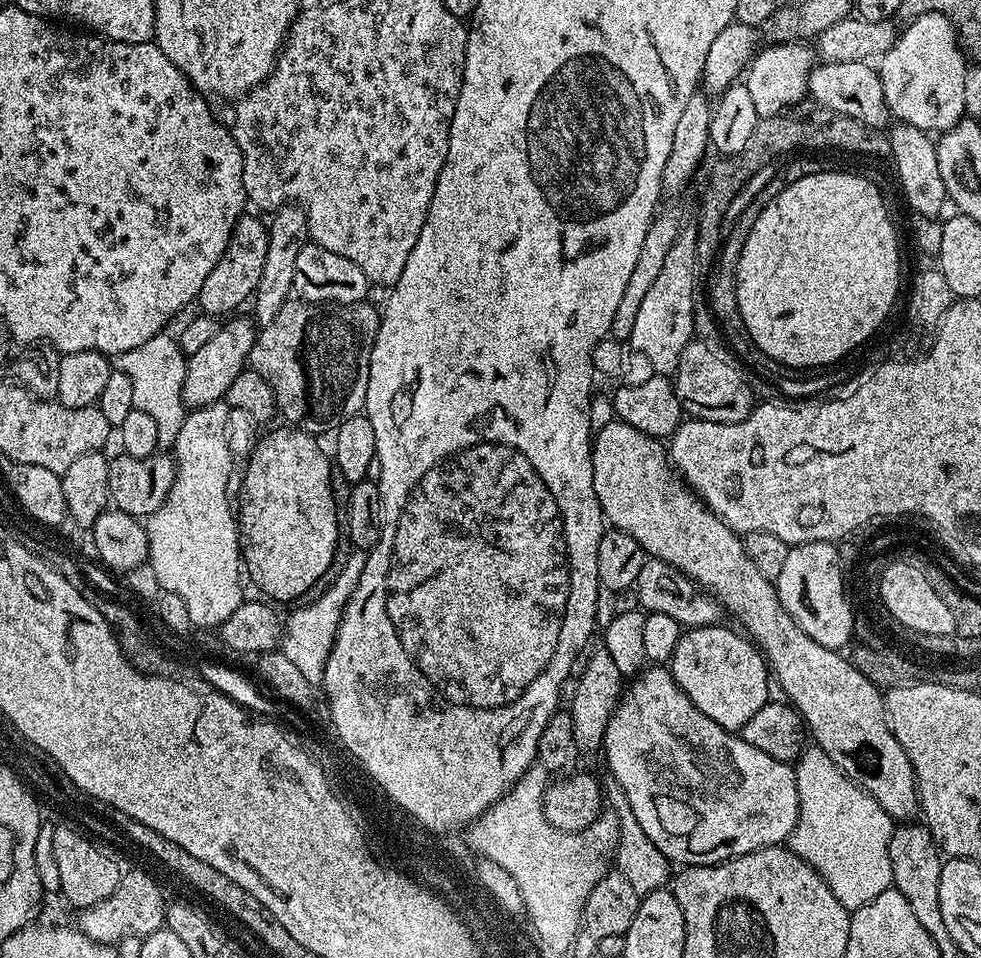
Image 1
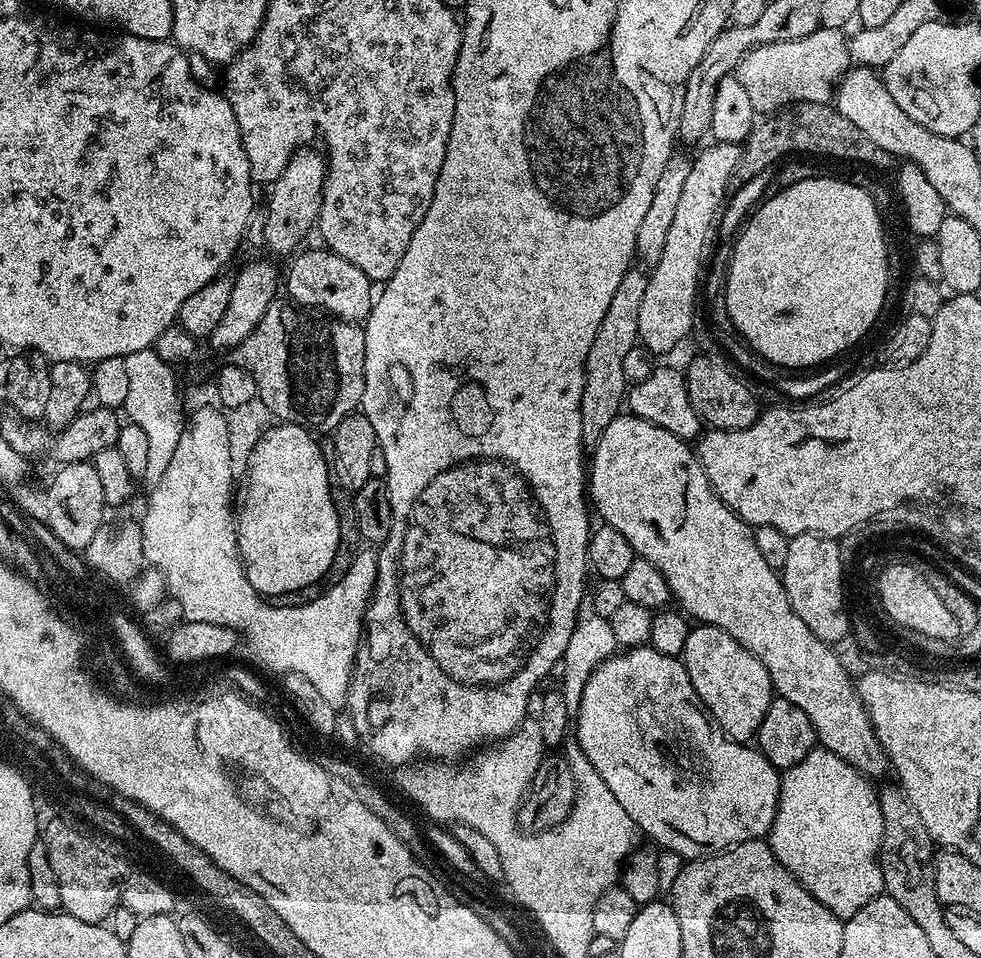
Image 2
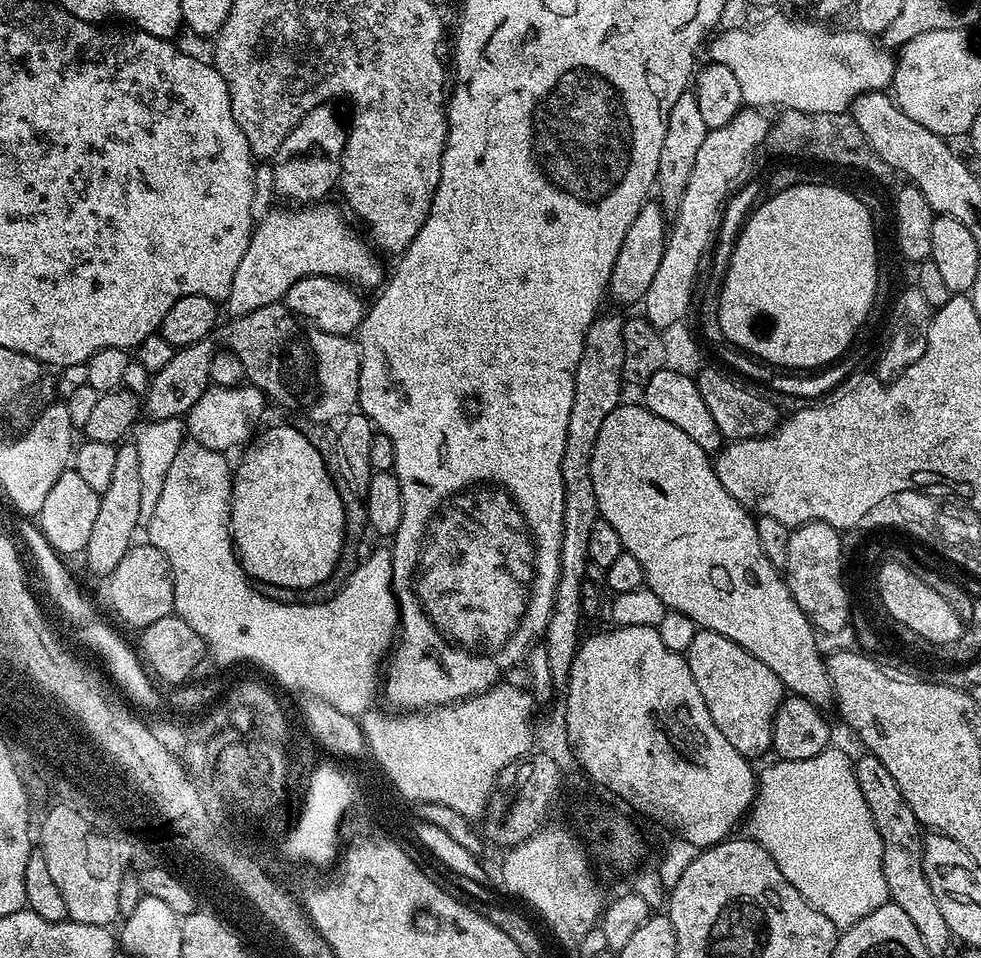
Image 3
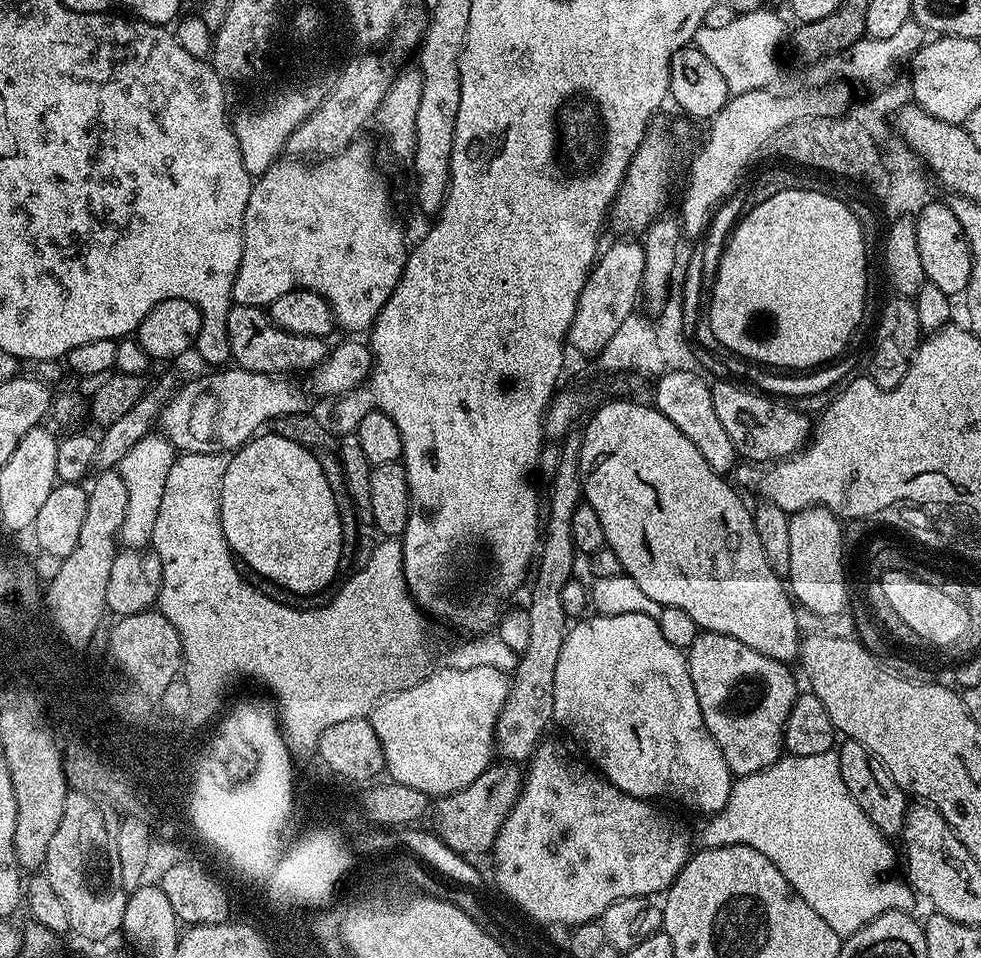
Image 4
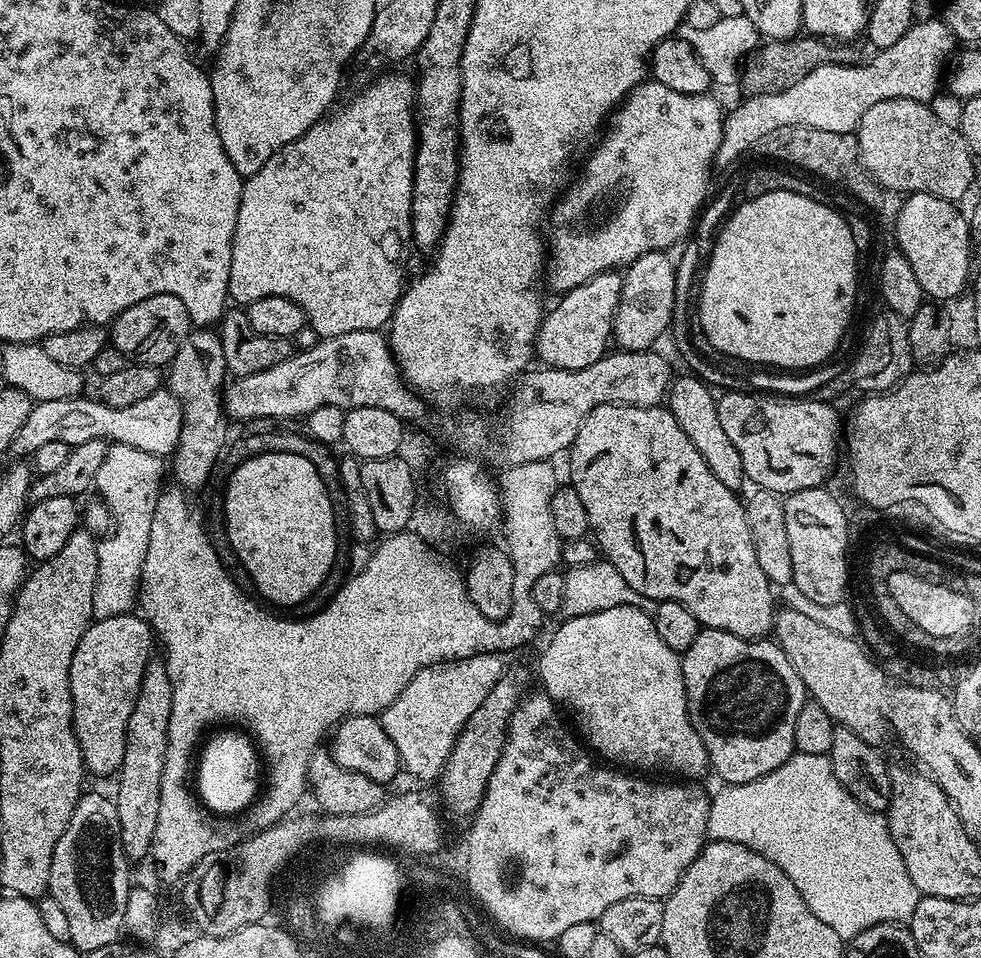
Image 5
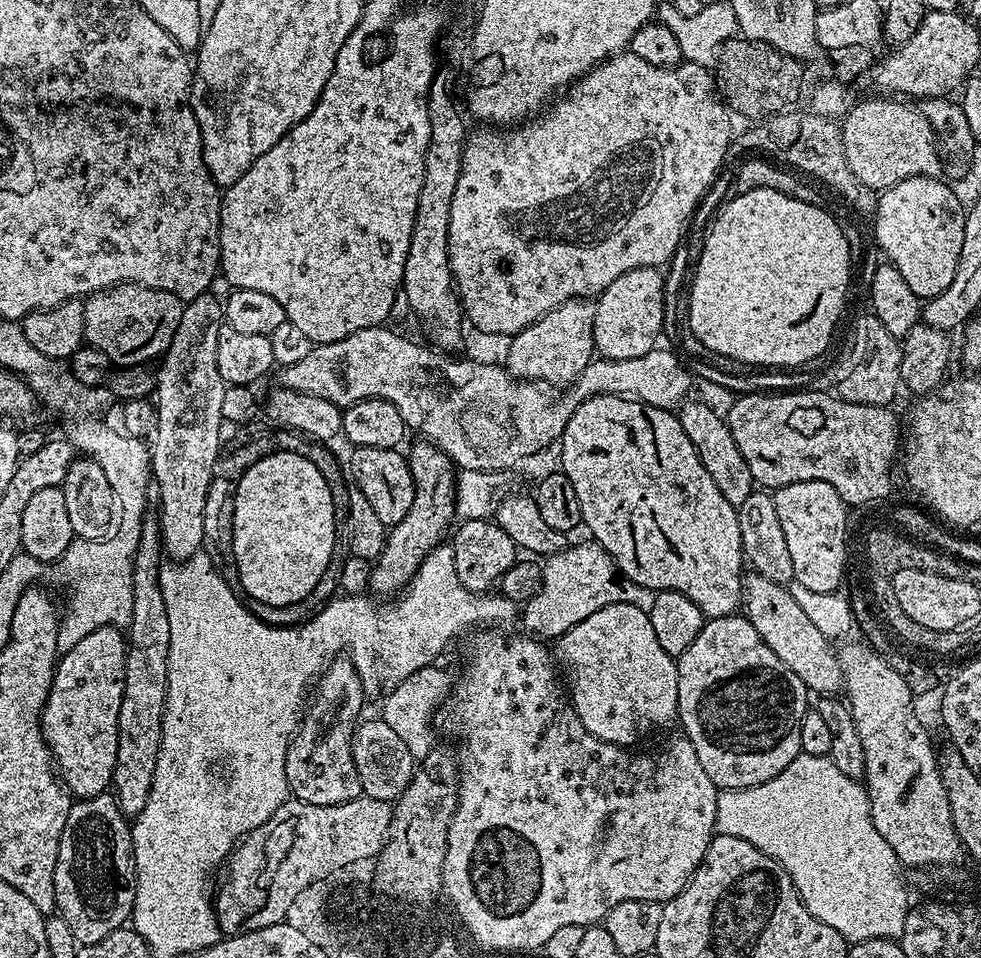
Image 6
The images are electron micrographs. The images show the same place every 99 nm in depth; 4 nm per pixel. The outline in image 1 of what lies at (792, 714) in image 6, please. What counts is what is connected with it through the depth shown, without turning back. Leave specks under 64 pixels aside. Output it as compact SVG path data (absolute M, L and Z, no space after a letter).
M723 626L699 627L685 631L670 661L670 671L678 686L718 726L739 733L741 728L768 703L770 669L764 655L747 635Z

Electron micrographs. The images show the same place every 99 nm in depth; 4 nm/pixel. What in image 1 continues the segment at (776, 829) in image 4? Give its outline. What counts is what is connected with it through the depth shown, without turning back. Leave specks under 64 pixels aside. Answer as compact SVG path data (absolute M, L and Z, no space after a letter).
M805 747L794 764L798 782L798 822L787 847L830 886L834 898L850 910L866 906L892 887L890 838L894 821L865 788L857 786L826 750Z

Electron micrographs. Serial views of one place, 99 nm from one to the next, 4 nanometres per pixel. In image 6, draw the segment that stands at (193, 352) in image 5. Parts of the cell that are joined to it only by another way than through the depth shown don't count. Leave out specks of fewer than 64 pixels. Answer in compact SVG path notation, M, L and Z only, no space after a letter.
M212 294L187 301L182 310L182 322L178 322L178 330L174 330L174 338L159 361L160 368L158 364L154 372L154 435L150 440L152 478L155 495L156 492L160 495L158 519L162 533L162 548L167 557L174 562L188 560L204 546L206 502L214 487L212 475L217 475L218 461L222 456L220 427L224 428L226 424L222 414L226 385L222 374L218 374L218 334L225 324L224 305L219 299L216 301Z

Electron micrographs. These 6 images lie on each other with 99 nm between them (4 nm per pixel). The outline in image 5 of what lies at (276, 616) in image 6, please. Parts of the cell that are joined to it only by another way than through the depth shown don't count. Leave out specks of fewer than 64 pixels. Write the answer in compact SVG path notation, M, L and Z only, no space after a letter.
M256 432L253 436L244 436L236 445L233 443L232 456L233 461L239 462L249 460L252 456L260 456L264 452L285 452L286 454L298 454L302 458L306 458L306 462L314 462L314 466L318 470L318 474L324 480L324 485L328 487L328 497L332 503L334 510L334 518L336 519L336 557L332 563L330 574L326 574L326 578L322 582L322 586L318 586L314 600L317 605L323 606L328 601L334 599L337 590L342 587L346 577L349 575L348 555L352 552L354 541L352 539L352 527L350 526L350 506L348 505L348 495L344 489L344 483L340 477L340 461L337 453L329 445L323 444L320 440L300 432Z

